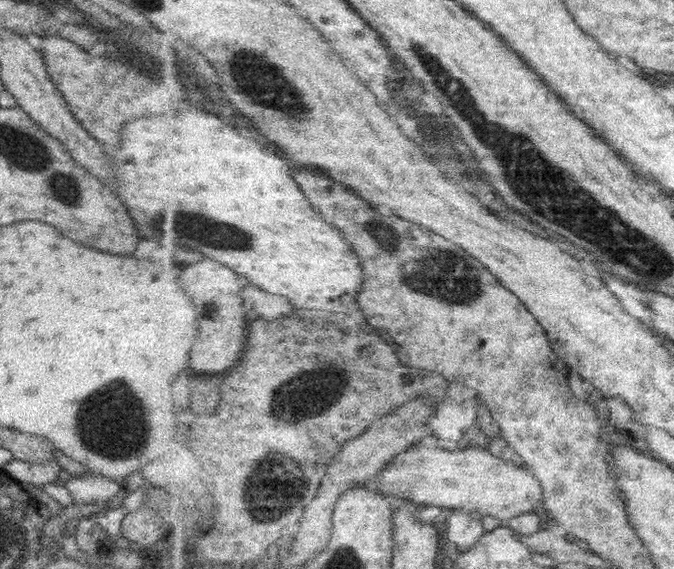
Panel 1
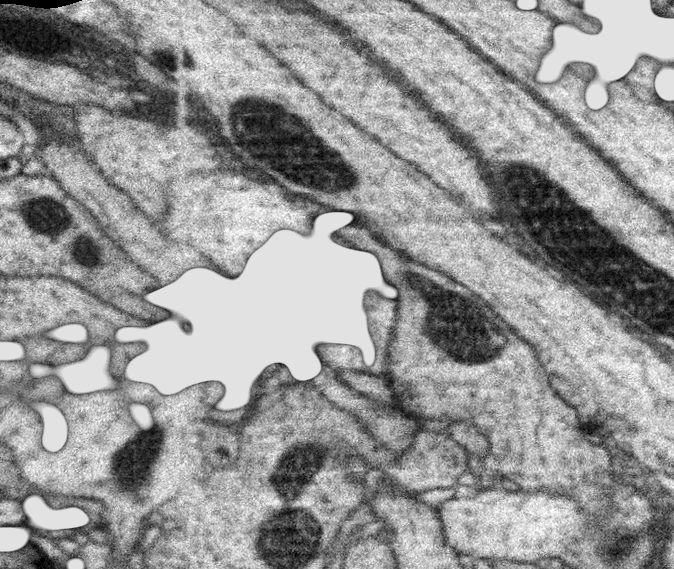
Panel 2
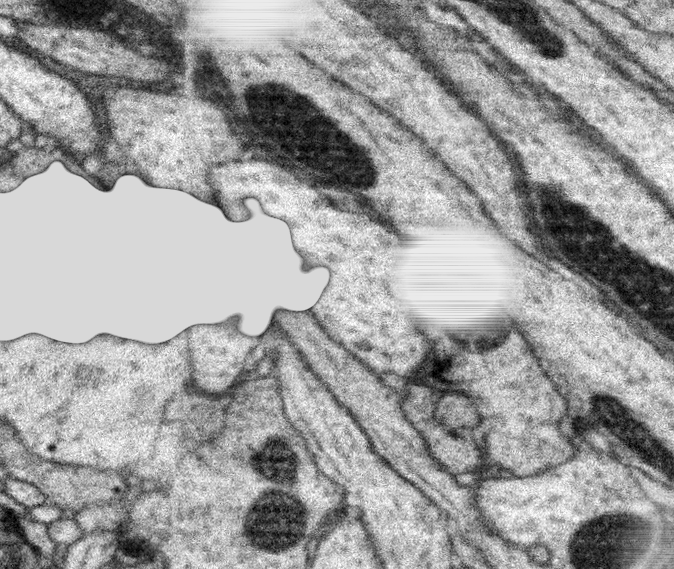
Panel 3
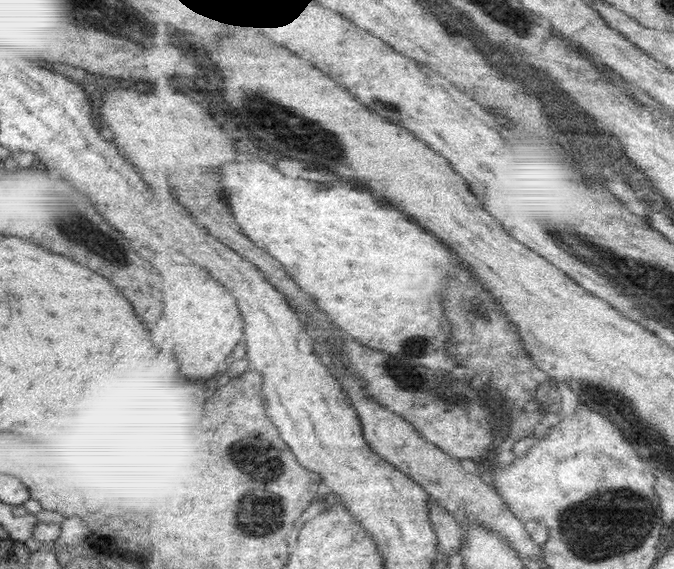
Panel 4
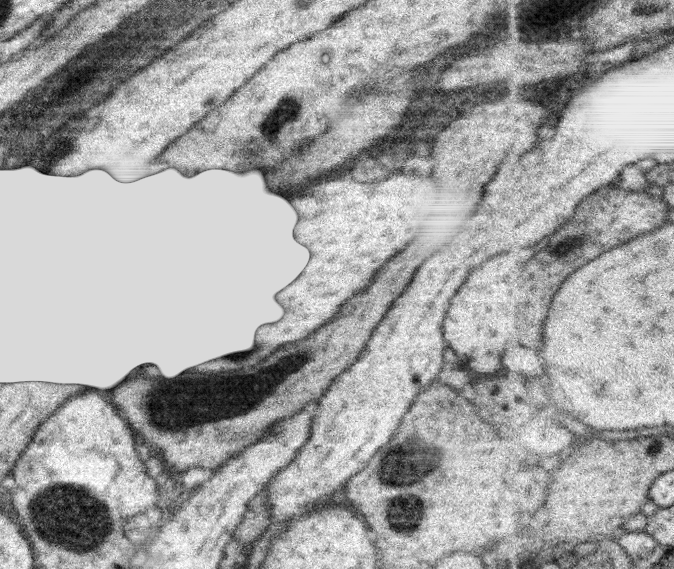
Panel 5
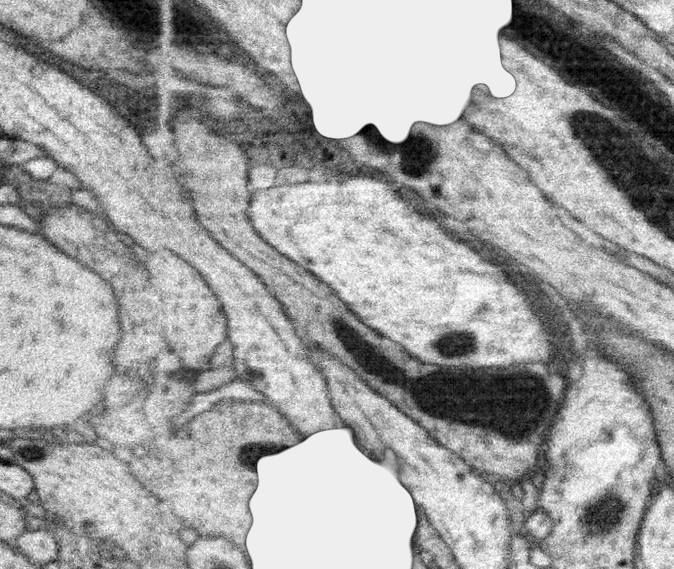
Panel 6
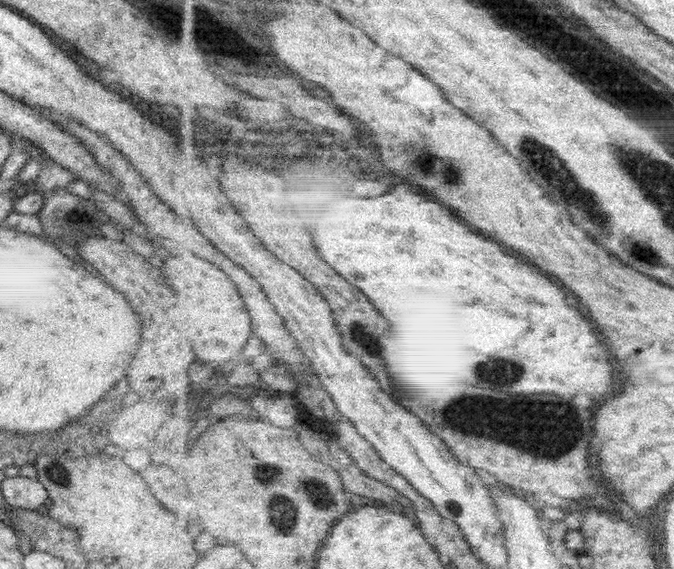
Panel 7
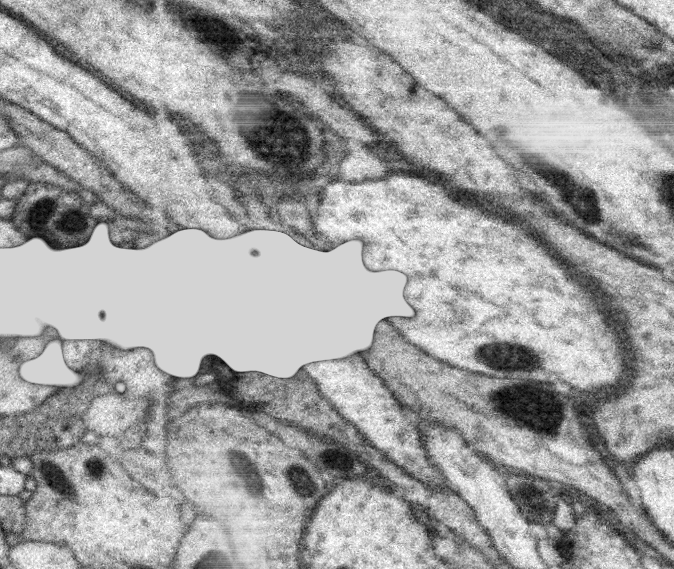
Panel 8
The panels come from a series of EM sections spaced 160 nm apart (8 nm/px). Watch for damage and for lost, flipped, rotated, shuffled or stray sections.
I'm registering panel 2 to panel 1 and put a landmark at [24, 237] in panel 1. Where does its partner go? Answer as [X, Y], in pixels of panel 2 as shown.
[34, 292]

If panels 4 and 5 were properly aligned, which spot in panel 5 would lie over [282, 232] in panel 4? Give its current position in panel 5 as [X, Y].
[400, 233]

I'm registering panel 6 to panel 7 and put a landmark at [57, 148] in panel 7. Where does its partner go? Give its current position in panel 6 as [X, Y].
[35, 137]

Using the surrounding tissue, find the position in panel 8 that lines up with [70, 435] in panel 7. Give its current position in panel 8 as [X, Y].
[49, 424]

